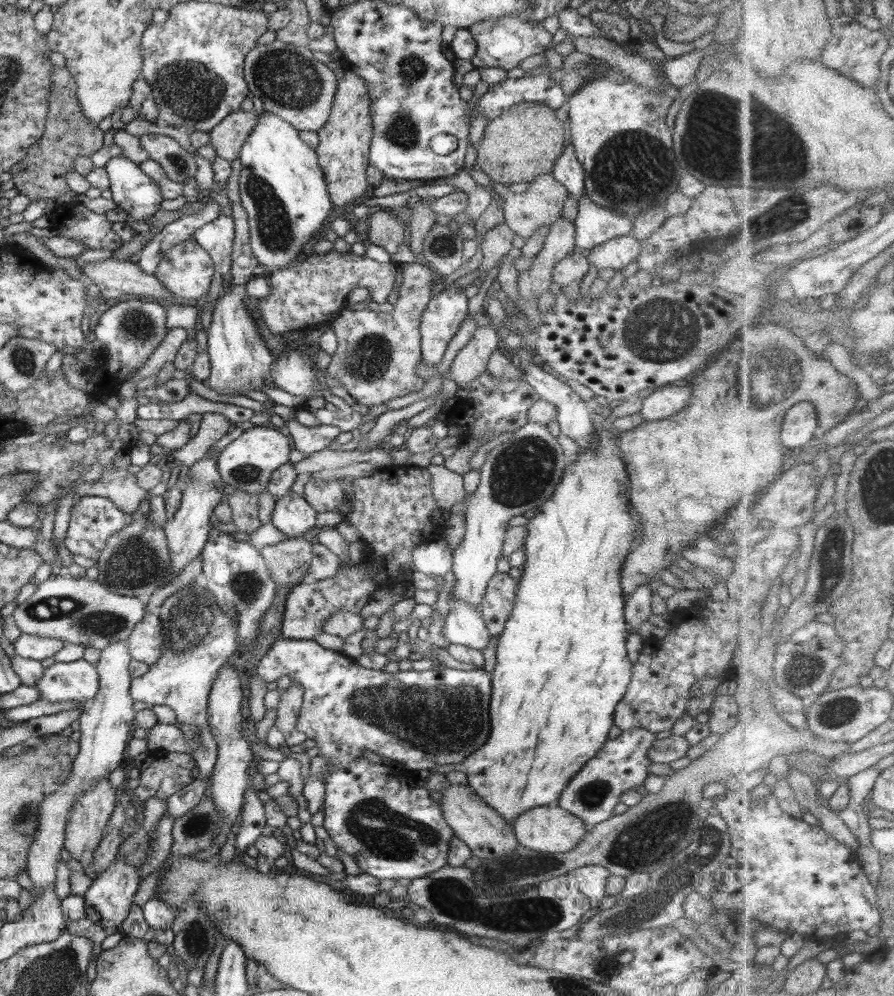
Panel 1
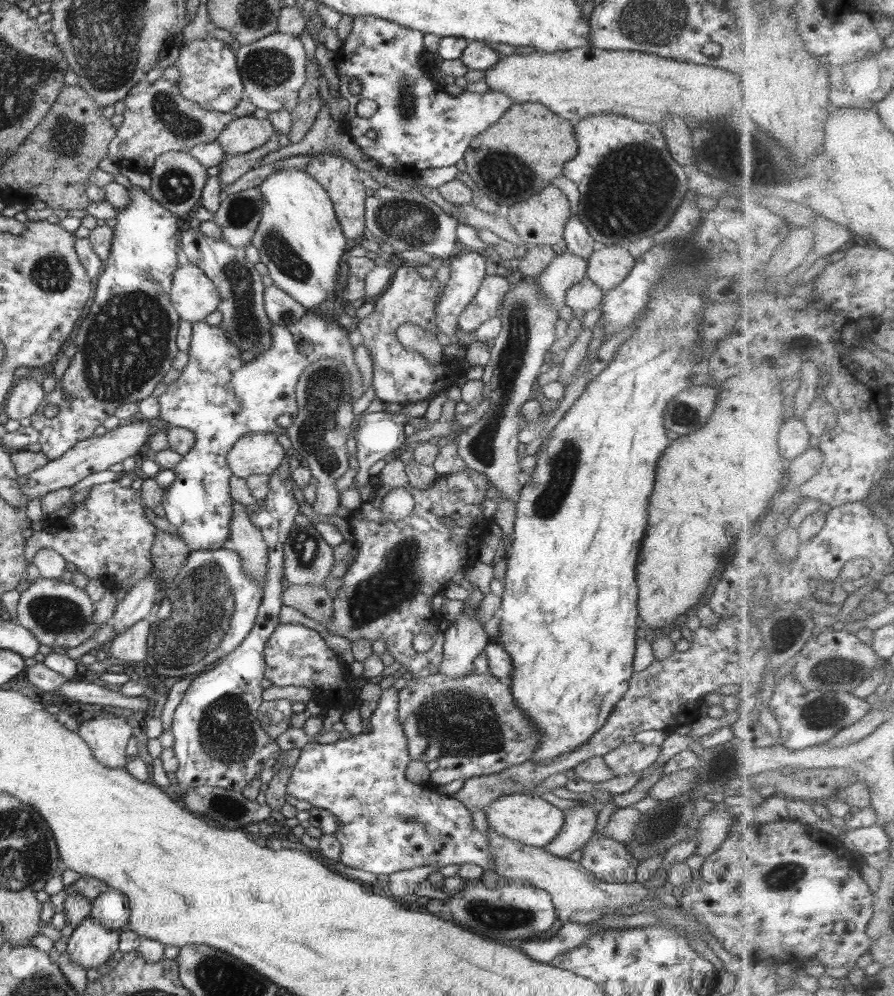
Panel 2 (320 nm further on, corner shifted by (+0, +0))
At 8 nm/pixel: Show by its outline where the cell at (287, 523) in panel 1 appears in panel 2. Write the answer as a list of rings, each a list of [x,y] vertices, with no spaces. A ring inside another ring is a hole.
[[[294,523],[284,543],[284,577],[290,585],[324,586],[330,568],[334,564],[334,550],[323,538],[316,523],[308,523],[306,526]]]

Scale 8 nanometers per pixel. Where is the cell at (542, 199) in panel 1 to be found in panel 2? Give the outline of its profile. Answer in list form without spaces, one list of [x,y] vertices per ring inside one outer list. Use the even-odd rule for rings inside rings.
[[[552,184],[545,186],[538,194],[505,208],[503,213],[524,243],[530,246],[547,245],[550,247],[562,242],[564,228],[572,214],[568,197],[562,189]]]

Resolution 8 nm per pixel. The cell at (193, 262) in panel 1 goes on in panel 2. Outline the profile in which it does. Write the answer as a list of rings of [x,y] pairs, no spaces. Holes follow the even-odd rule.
[[[190,262],[187,266],[180,265],[172,278],[170,299],[182,320],[191,323],[204,321],[218,309],[219,291],[200,268]]]

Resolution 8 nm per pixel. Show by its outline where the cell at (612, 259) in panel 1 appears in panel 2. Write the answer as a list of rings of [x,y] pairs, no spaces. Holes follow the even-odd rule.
[[[597,246],[588,259],[587,277],[603,293],[610,292],[630,274],[635,262],[627,248]]]

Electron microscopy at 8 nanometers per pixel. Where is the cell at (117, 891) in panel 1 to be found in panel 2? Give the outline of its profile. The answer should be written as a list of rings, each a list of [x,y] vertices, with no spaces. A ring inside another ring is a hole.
[[[91,915],[73,930],[67,943],[67,955],[71,962],[86,970],[108,963],[118,950],[119,928],[108,930]]]

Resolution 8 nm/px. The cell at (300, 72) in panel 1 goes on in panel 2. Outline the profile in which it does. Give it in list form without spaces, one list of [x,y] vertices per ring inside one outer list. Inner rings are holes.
[[[272,33],[252,44],[241,45],[236,52],[237,65],[242,75],[244,90],[252,104],[268,112],[287,110],[292,112],[302,97],[299,90],[306,80],[310,79],[307,72],[306,50],[300,37],[289,34]]]

